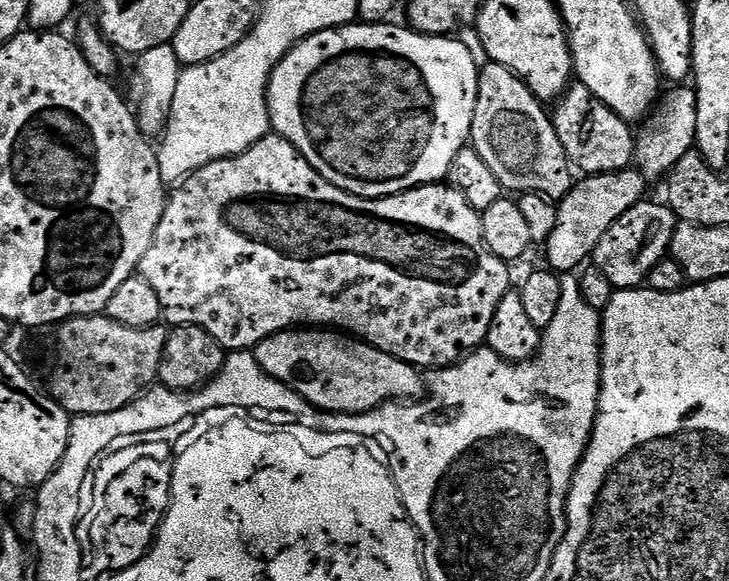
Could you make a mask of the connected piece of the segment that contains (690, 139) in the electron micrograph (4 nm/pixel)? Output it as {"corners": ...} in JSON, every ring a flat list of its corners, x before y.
{"corners":[[676,86,657,101,657,106,650,117,641,125,642,130,637,131,635,154,633,156,635,167,645,181,652,183,660,181,677,164,683,154,693,151,697,136,697,94,690,86]]}

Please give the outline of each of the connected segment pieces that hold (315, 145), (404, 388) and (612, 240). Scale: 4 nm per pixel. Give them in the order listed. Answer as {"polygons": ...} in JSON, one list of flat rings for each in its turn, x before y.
{"polygons":[[[353,22,342,28,327,28,325,32,315,32,314,35,307,36,301,44,290,49,280,65,273,70,272,77,268,79,268,118,271,131,289,140,304,155,306,162,310,162,310,166,314,166,314,170,318,170,318,174,326,178,326,182,364,200,381,200,384,196,396,196,400,192,408,192,424,184,443,181,456,155,469,143,474,122,474,106,478,98,480,69,477,68,470,50,466,50,459,38,424,36,420,32,412,31,411,27,399,28,392,23]],[[340,330,275,332,256,345,254,355,270,379,291,388,322,412,359,416,384,404,419,401,426,392,425,377,411,364]],[[641,202,626,210,598,242,594,253,596,268,609,280,616,290,639,288,648,279,648,275,669,255,672,239,676,233,677,219,667,203,648,204]]]}

